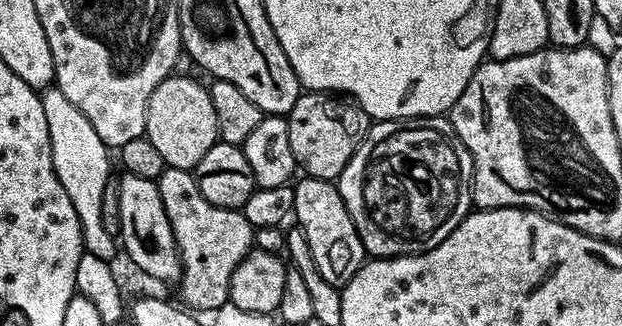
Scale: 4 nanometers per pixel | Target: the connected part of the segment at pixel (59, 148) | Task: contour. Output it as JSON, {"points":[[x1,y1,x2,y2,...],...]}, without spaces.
{"points":[[47,87,40,98,42,107,45,108,45,120,48,121,54,171,57,172,61,186,68,193,69,200,73,201,73,208,81,220,84,251,98,259,114,261,116,254,119,254,119,244,116,237,105,232,102,220,103,192,111,182,109,148,94,131,85,114,74,107,58,87]]}

